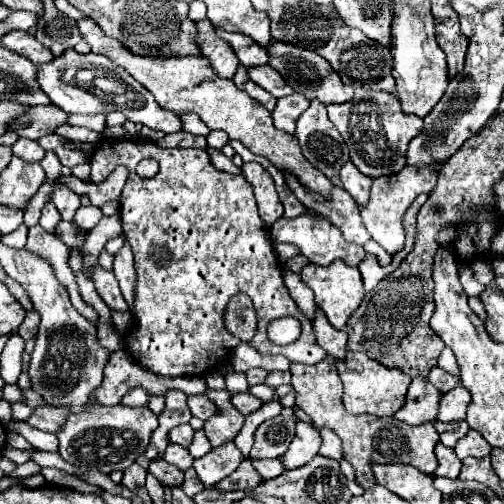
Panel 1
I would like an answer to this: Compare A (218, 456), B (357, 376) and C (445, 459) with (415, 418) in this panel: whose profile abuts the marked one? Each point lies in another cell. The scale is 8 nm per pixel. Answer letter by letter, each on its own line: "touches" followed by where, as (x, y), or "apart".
A: apart
B: touches (405, 398)
C: apart

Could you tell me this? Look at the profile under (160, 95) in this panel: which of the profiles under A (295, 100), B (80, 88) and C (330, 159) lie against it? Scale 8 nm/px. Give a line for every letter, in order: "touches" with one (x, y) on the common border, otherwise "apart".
A: touches (277, 128)
B: touches (136, 81)
C: touches (310, 162)

